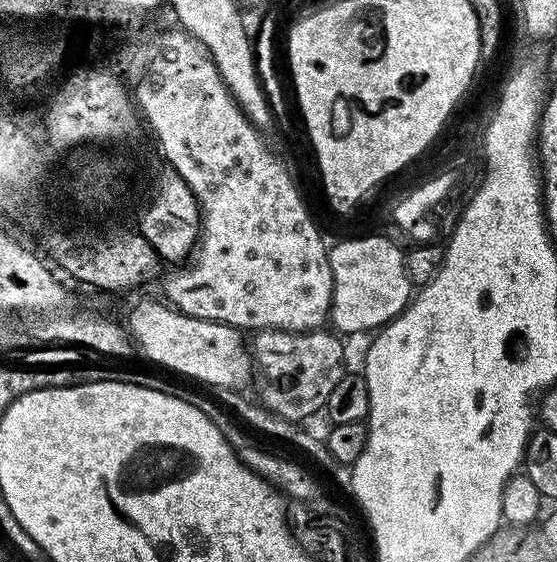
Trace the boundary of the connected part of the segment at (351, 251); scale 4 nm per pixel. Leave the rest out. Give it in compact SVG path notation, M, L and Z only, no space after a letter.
M380 234L348 238L334 246L328 250L332 273L331 325L341 335L360 334L363 330L375 331L387 326L404 311L414 294L414 285L407 278L404 267L405 251L400 251L390 239Z

